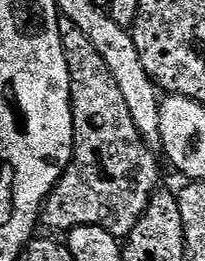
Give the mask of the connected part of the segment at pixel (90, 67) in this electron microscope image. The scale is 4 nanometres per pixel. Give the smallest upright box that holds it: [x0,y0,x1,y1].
[41,18,159,237]

